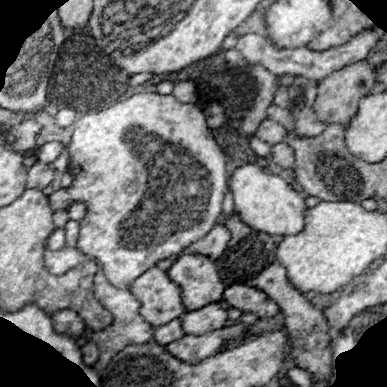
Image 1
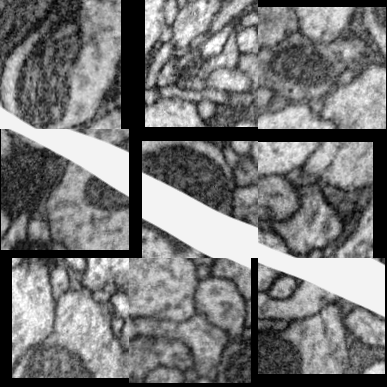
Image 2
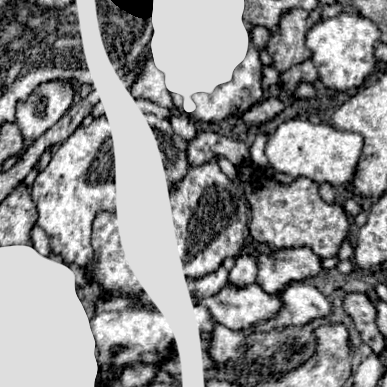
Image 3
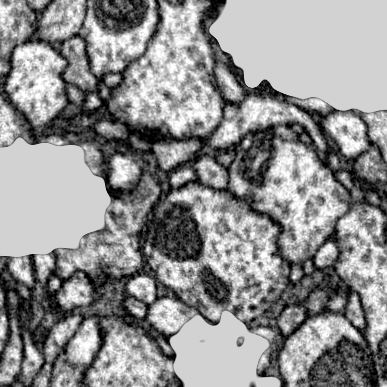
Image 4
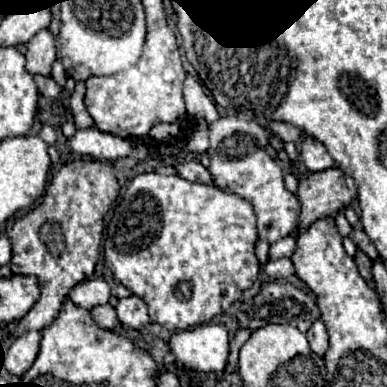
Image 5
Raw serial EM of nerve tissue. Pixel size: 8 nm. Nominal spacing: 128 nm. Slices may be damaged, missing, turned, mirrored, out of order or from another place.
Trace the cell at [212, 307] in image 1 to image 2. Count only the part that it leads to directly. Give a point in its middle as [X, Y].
[283, 287]

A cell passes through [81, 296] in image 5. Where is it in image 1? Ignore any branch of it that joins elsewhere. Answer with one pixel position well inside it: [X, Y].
[160, 299]

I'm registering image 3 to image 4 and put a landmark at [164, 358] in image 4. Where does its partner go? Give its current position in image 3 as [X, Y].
[237, 344]

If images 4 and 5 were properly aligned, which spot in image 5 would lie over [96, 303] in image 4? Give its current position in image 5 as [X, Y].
[52, 305]

